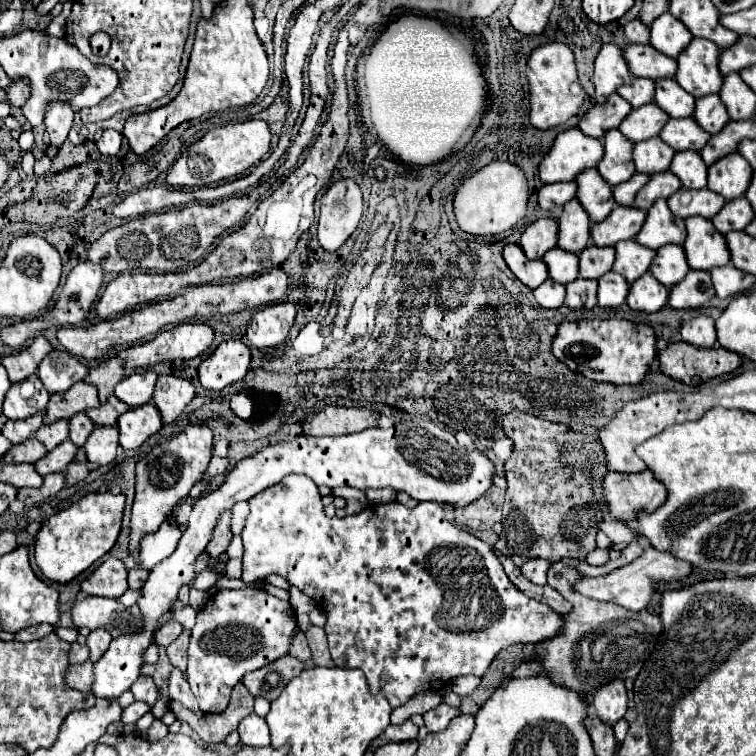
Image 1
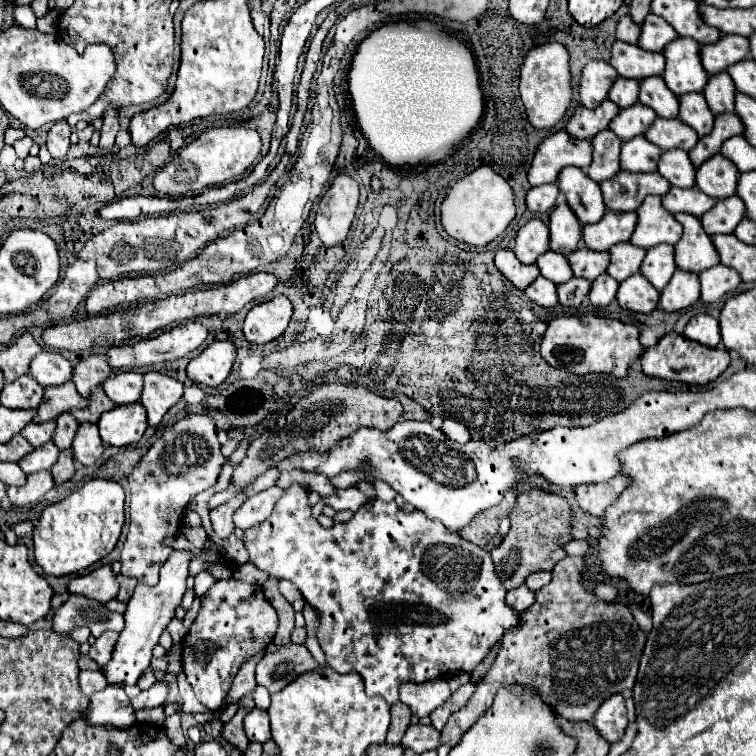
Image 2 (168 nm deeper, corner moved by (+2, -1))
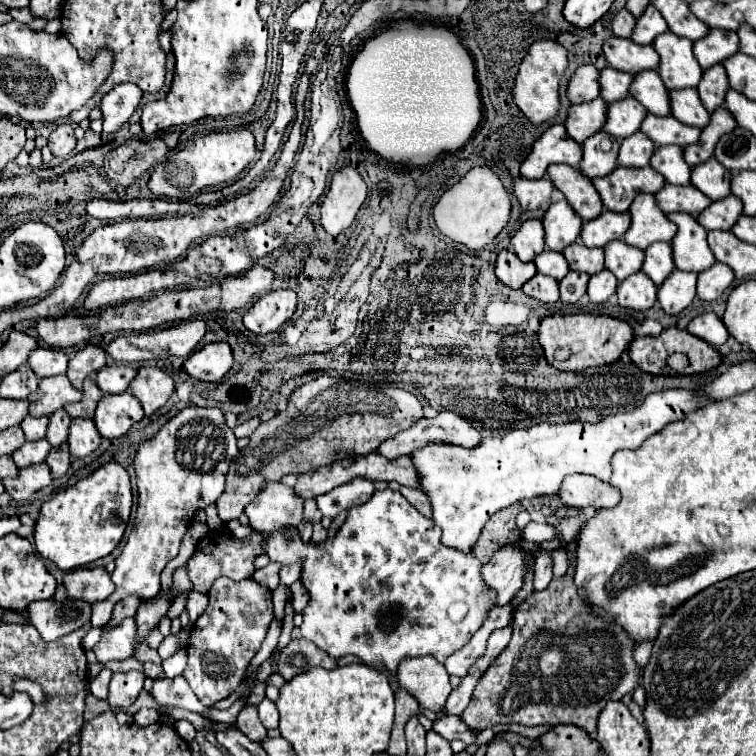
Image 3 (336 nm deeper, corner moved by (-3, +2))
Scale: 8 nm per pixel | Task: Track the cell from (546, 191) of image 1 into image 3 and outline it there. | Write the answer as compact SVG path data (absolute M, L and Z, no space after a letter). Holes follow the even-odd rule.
M516 177L514 187L512 187L512 193L516 195L516 199L524 211L538 209L544 201L550 199L552 191L554 191L554 185L546 177L542 177L542 179Z

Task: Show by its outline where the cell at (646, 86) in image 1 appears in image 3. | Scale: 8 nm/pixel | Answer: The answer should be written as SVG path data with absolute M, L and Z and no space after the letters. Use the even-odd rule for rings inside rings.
M604 67L600 71L600 97L606 103L620 101L620 99L624 99L628 95L630 83L632 83L632 75L630 73L622 73L622 71Z

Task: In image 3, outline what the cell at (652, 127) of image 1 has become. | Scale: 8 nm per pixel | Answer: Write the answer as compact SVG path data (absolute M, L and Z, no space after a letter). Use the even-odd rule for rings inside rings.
M624 97L622 101L608 103L608 113L606 113L606 123L602 127L604 133L624 139L630 137L640 129L640 123L646 117L646 109L634 99L634 97Z

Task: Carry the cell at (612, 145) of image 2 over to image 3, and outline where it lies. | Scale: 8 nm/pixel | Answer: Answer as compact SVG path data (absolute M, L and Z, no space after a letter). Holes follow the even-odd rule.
M604 131L594 133L582 143L582 161L580 171L588 177L604 177L616 169L620 141L606 135Z

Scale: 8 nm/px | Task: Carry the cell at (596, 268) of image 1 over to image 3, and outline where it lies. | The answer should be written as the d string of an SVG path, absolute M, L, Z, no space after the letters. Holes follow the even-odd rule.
M582 243L568 245L562 255L566 257L572 271L582 271L588 275L600 273L604 269L604 251L602 249L590 249Z

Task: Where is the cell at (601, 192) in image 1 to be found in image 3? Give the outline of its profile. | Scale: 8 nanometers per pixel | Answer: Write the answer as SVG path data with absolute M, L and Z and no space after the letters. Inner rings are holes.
M550 165L546 175L584 221L596 219L602 213L602 199L598 191L588 177L578 173L578 169L570 165Z

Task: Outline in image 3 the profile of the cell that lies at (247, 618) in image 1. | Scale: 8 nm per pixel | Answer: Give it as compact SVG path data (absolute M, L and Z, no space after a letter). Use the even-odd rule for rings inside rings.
M220 577L214 581L208 597L210 603L194 623L194 631L188 639L188 665L182 675L202 705L212 707L216 701L230 697L244 681L242 677L266 637L274 611L272 591L258 585L254 579L232 581Z

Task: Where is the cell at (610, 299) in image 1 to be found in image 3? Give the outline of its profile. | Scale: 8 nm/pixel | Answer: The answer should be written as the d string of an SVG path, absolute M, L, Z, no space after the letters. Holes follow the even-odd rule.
M604 269L604 271L590 277L590 281L588 281L588 297L590 297L592 303L604 303L616 291L616 287L618 287L618 279L614 277L614 273Z

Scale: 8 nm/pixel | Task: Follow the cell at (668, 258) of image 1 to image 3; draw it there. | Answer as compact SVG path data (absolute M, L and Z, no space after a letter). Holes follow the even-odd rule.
M654 243L644 251L642 273L646 273L656 285L662 285L662 281L672 271L674 271L674 261L672 261L670 243Z

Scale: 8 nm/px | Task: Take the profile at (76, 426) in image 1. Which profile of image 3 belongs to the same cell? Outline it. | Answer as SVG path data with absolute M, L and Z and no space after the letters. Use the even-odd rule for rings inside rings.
M58 409L50 415L50 423L48 423L48 431L46 431L46 441L50 441L52 447L66 443L68 439L68 427L70 427L72 417L64 413L64 409Z

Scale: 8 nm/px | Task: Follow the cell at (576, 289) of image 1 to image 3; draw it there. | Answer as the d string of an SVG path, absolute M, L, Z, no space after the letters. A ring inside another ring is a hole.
M570 271L562 281L560 281L560 301L562 303L576 303L584 293L588 285L590 275Z

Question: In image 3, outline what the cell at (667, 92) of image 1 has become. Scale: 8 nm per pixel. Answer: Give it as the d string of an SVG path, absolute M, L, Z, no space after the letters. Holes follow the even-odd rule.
M642 71L634 75L630 85L630 95L640 101L648 113L670 115L670 97L668 89L658 79L656 71Z

